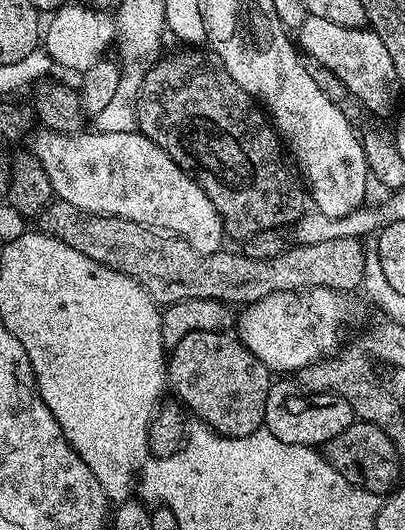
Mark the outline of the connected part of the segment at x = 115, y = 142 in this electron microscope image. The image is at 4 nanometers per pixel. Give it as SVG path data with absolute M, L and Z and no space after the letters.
M40 127L31 134L31 141L30 152L38 159L38 163L42 163L42 171L50 175L50 187L59 200L74 203L74 207L87 213L130 219L139 225L147 225L149 229L175 235L194 247L196 253L221 252L223 245L220 244L226 241L224 224L206 191L202 191L191 172L181 169L162 147L155 145L148 137L143 137L139 131L126 134L95 131L56 133L53 129Z

